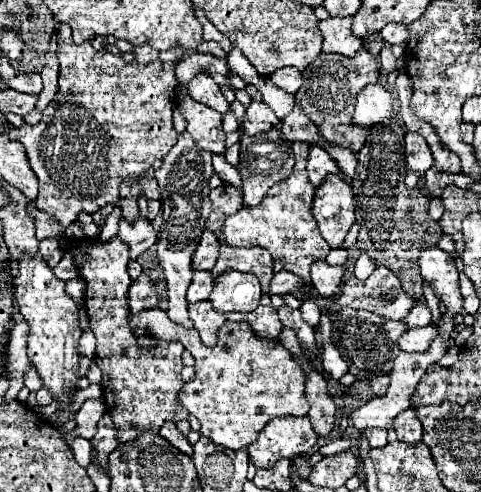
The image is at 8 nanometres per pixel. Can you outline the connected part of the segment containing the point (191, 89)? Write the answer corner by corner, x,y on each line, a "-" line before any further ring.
202,71
202,73
198,73
190,83
188,83
188,93
190,93
190,97
194,99
194,101
200,101
200,103
206,103
206,105
210,105
212,109
216,109
218,113
226,113
228,111
228,101
224,99
224,95
222,95
222,91
220,91
220,87
214,83
214,79
206,73
206,71

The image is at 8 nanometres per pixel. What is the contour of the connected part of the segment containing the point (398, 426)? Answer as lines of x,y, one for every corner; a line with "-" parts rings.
414,409
402,411
402,413
394,419
394,429
396,429
400,441
418,443
418,441
422,439
422,425
420,425

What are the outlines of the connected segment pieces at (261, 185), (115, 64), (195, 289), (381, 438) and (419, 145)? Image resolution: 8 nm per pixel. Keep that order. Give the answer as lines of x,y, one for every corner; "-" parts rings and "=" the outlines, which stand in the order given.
272,129
268,133
260,133
260,135
254,135
254,137
240,137
240,145
242,145
242,151
240,151
240,177
242,177
242,193
244,193
244,205
258,205
262,201
262,197
266,195
266,191
286,179
290,173
292,173
292,167
294,167
294,153
292,153
292,143
286,141
282,137
280,131
=
58,25
56,53
60,61
60,79
54,101
44,109
40,123
24,123
16,129
12,127
10,137
24,145
30,167
40,181
40,193
34,201
36,207
68,227
80,213
94,213
108,203
114,205
124,179
138,183
156,159
168,155
178,139
178,133
172,129
174,93
178,81
174,77
174,63
126,63
120,55
114,55
106,49
96,51
90,43
76,45
68,25
=
196,271
194,273
194,279
188,287
188,295
186,295
186,301
192,305
192,303
198,303
198,301
206,301
210,291
212,291
212,277
208,271
=
366,429
364,435
370,441
370,447
384,447
386,441
386,429
=
406,133
406,163
416,173
426,173
432,167
432,153
422,137
416,133

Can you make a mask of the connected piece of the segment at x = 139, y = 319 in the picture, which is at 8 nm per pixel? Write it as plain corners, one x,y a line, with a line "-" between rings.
150,309
146,313
132,315
130,325
134,325
134,329
136,327
148,327
150,335
154,335
158,339
180,341
192,353
192,357
196,359
196,365
194,365
196,377
182,387
180,401
200,421
200,425
202,425
200,433
206,435
216,445
222,445
222,447
234,449
234,451
246,449
258,437
258,433
264,429
264,425
270,419
284,417
284,415
302,417
302,415
308,413
308,401
306,401
306,395
304,395
304,373
302,373
302,369
298,369
298,363
292,361
290,353
280,345
280,341
256,337
248,323
230,323
230,321
226,321
220,327
218,343
214,347
206,347
200,341
198,333
194,329
186,329
182,325
172,323
168,319
166,311
162,311
162,309

